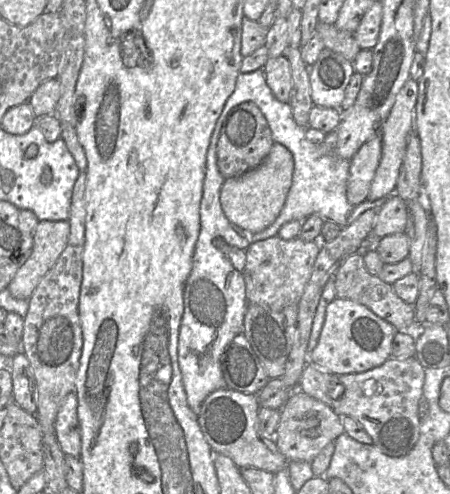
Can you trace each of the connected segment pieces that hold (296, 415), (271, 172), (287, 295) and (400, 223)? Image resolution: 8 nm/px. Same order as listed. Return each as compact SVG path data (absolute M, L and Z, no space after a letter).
M301 390L293 391L281 409L274 440L279 451L288 461L312 462L321 450L343 434L342 417L331 407Z
M274 142L269 154L256 168L246 173L224 179L220 190L220 204L228 221L244 230L258 233L278 217L291 187L293 157L283 145Z
M272 236L249 245L242 272L248 304L258 304L273 311L298 304L310 278L321 241L303 241L296 237L284 240Z
M393 193L378 209L372 234L382 238L395 233L405 233L406 221L406 203Z

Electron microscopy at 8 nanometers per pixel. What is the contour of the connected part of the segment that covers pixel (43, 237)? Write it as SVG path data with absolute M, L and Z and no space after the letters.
M39 221L35 232L33 233L33 249L26 262L17 270L15 276L10 281L7 289L14 298L29 299L33 291L53 267L57 259L67 245L70 235L69 221Z

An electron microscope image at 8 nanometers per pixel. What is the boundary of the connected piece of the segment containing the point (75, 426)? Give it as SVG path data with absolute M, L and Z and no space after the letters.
M69 393L63 400L56 416L54 434L64 455L80 457L81 435L77 416L77 397Z

